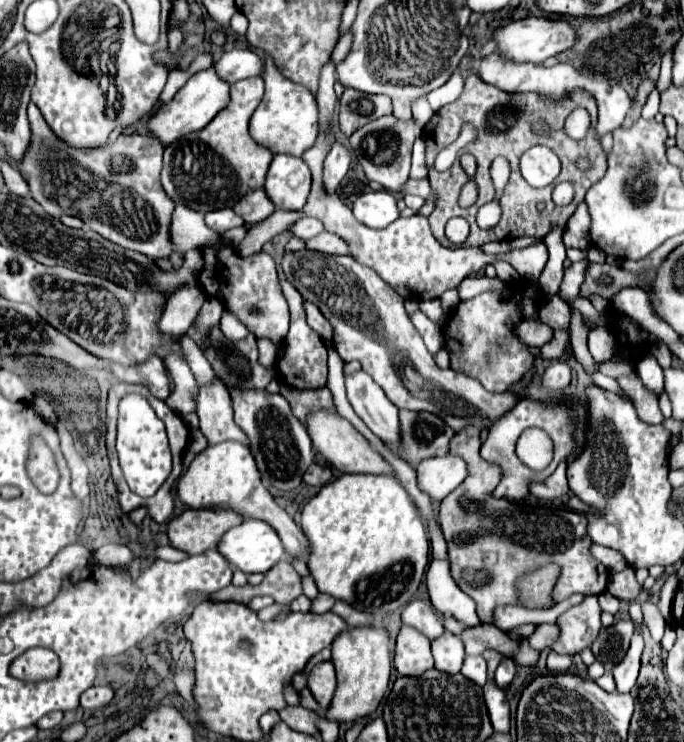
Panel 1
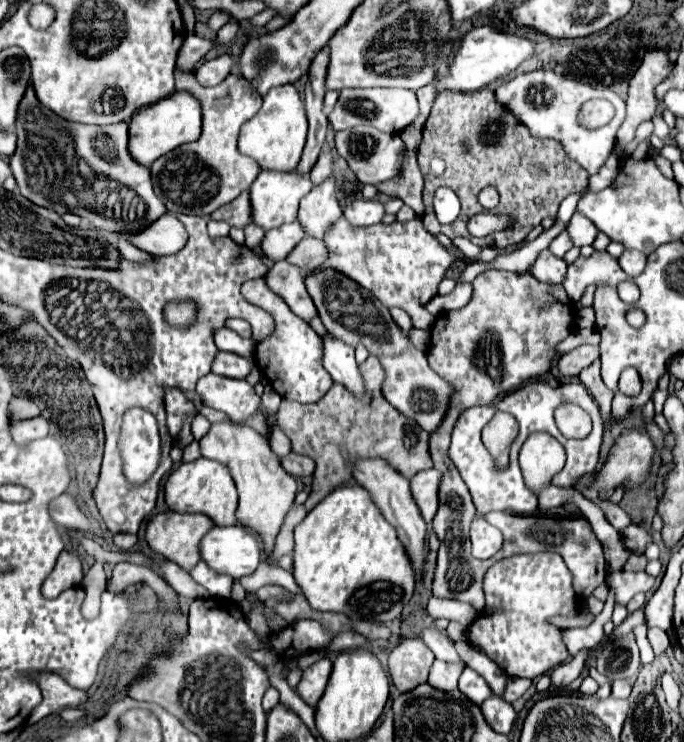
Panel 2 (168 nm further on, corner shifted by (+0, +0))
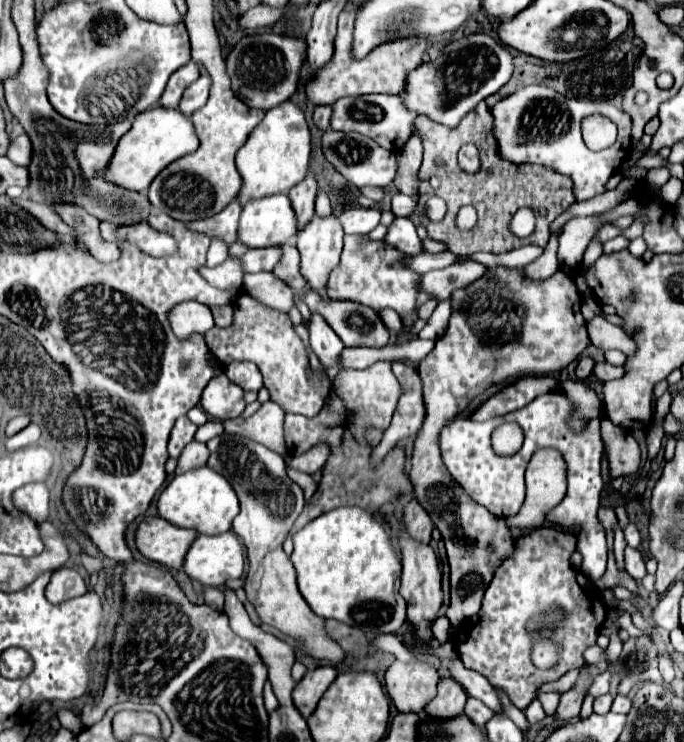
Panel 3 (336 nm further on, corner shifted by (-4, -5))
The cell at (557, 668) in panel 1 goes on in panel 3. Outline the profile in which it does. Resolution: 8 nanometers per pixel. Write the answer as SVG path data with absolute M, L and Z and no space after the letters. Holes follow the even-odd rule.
M538 698L533 700L529 707L525 709L525 715L527 715L527 721L529 721L531 725L539 723L539 721L545 717L545 711L543 711L543 707L541 707L541 703L539 703Z

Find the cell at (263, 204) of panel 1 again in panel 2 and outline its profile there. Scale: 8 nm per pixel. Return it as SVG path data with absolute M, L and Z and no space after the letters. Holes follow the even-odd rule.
M241 192L233 202L221 206L209 218L211 220L223 220L223 222L227 222L229 226L235 226L235 228L245 228L251 222L249 192Z

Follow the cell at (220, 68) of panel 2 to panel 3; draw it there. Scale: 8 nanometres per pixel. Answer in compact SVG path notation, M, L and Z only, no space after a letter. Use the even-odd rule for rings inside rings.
M205 73L201 75L197 81L193 81L185 93L183 93L183 99L179 103L179 109L185 113L185 115L193 115L199 107L205 105L207 97L209 97L209 89L211 89L211 77Z

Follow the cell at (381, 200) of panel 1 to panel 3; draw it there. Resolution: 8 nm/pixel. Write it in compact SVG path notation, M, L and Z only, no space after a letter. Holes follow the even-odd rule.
M357 207L357 209L347 209L339 219L343 223L345 233L367 235L379 225L379 217L381 217L381 211L377 207L371 207L371 209Z

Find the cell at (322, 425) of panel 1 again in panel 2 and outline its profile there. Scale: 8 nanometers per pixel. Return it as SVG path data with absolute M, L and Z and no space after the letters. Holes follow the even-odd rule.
M359 460L355 466L355 482L361 484L365 490L369 490L369 494L373 496L373 502L377 502L377 508L381 510L381 514L385 516L385 520L395 528L397 536L401 538L401 544L405 548L405 554L409 558L409 562L413 564L413 572L415 578L421 580L423 578L423 566L427 562L427 526L417 510L417 504L413 502L411 490L409 490L409 480L401 478L401 474L397 474L387 462L383 460Z

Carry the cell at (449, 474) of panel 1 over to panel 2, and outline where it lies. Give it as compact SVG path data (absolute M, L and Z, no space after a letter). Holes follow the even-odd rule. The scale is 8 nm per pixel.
M435 468L423 470L411 478L411 496L425 522L431 522L437 512L439 480L441 480L441 472L437 472Z

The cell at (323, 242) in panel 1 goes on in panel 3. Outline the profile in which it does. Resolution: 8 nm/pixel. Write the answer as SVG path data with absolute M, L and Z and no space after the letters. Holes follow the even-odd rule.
M283 245L283 257L275 265L273 273L279 279L283 279L289 287L293 287L297 293L301 293L307 287L305 277L301 275L301 257L295 245Z

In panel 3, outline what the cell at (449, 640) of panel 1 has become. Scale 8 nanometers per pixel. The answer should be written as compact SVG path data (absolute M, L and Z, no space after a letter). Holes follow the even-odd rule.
M443 677L443 679L439 679L435 699L431 703L427 703L425 711L431 717L461 715L463 707L465 707L465 699L467 699L467 693L463 691L463 687L457 681L453 681L451 677Z

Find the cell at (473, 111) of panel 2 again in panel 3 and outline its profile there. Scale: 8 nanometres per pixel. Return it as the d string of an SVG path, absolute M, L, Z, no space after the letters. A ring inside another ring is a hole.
M481 101L473 111L469 111L469 115L465 115L465 119L461 119L461 123L453 129L441 127L441 123L433 123L433 119L429 119L427 115L419 115L415 121L415 131L421 135L425 153L423 153L423 165L419 171L419 179L421 179L419 203L415 213L411 215L411 221L415 225L423 225L431 239L447 243L449 251L453 253L459 253L459 255L469 255L477 251L503 253L523 245L545 247L549 241L549 223L575 201L573 181L567 175L549 171L547 167L541 167L535 163L515 165L515 163L509 163L507 159L501 159L501 153L497 151L497 139L493 139L493 115L485 101ZM467 141L473 141L481 151L481 169L477 173L465 173L457 165L457 151ZM435 195L445 199L447 203L447 213L439 223L431 221L425 215L427 199ZM463 205L473 205L479 215L477 225L471 231L461 231L455 225L457 211ZM521 207L533 209L537 217L535 231L525 239L517 239L507 231L507 223L511 221L513 213Z

